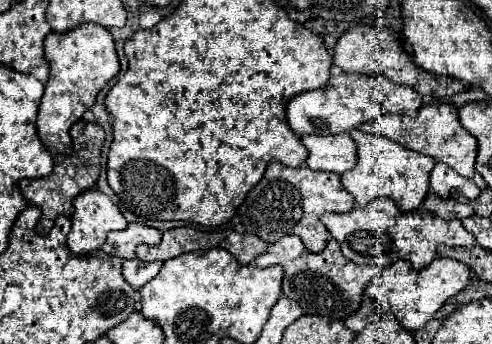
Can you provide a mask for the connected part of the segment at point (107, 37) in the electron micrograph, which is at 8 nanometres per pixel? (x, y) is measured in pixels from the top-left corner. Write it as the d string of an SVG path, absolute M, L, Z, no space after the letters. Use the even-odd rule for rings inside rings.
M84 25L66 33L50 33L44 39L44 55L50 63L50 79L44 87L38 109L36 131L50 153L72 153L70 127L88 111L102 87L118 75L120 61L114 49L114 39L102 25Z

